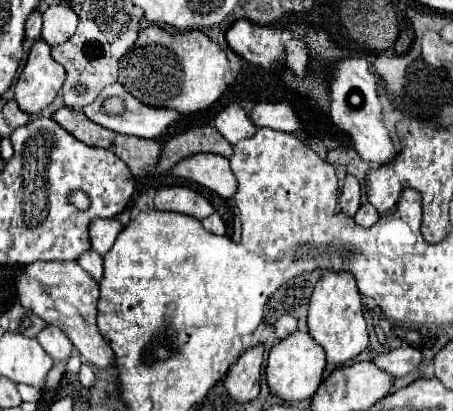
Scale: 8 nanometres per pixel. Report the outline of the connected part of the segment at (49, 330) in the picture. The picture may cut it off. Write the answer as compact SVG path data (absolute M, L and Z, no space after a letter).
M46 326L40 334L38 334L38 342L42 344L42 348L52 356L54 362L62 362L68 360L72 354L72 342L68 340L66 334L60 332L60 328L56 326Z

